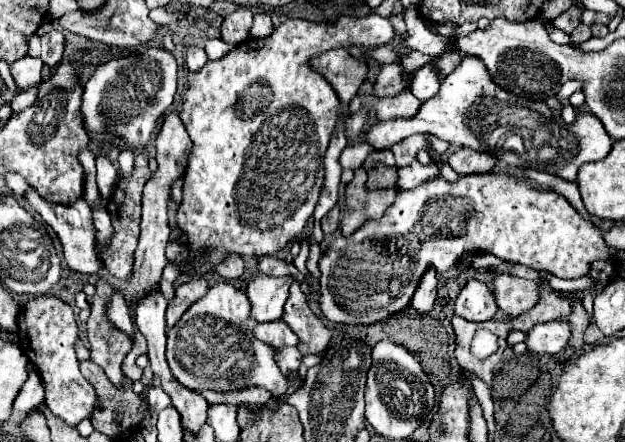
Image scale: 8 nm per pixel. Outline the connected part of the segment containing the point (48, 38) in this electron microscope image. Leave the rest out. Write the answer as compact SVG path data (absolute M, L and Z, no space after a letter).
M51 30L51 32L43 34L41 36L41 48L43 48L41 60L47 66L55 66L61 60L61 56L63 56L63 46L65 46L65 38L63 38L61 32Z

